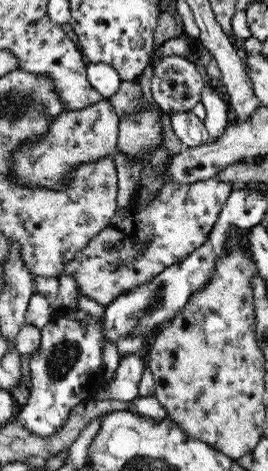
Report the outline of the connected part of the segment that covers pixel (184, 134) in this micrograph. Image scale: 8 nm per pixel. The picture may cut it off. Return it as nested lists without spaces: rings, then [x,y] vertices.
[[[192,111],[172,113],[171,123],[185,148],[196,148],[211,143],[205,121],[200,120]]]

